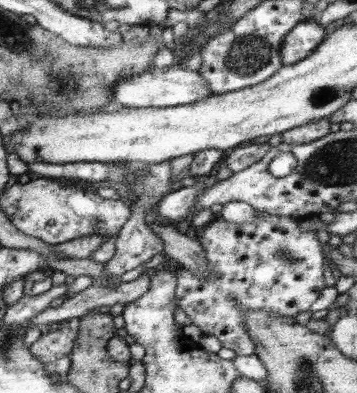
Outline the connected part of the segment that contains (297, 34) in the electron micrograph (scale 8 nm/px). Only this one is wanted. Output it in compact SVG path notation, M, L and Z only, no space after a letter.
M317 18L316 22L304 20L294 26L282 44L283 64L293 65L310 56L321 43L323 37L327 36L324 29L325 27L319 23Z

